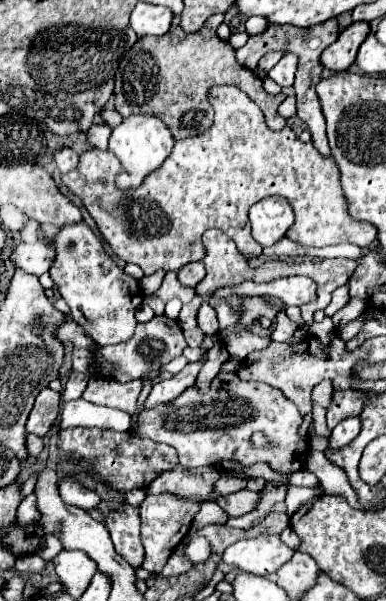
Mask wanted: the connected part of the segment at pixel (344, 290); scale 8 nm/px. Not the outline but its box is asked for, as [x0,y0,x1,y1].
[324,285,350,317]

